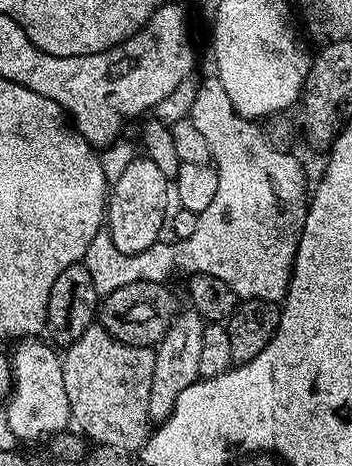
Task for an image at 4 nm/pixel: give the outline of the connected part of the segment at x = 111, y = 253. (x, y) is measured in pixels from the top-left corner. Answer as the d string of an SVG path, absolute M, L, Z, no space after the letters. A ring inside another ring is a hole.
M215 76L202 80L201 87L193 94L187 117L207 140L218 176L215 198L197 215L195 232L176 243L177 250L165 240L158 240L146 251L124 254L112 242L108 229L102 228L95 240L91 240L91 248L87 248L83 259L98 295L115 292L123 284L168 283L178 266L189 276L210 274L223 280L241 300L284 299L307 209L305 174L300 160L296 153L275 149L256 121L242 118Z

